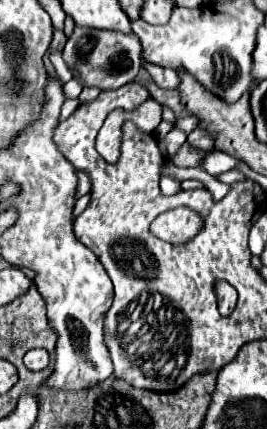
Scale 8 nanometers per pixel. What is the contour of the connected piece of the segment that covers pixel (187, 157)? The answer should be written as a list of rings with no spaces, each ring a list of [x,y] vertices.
[[[184,143],[180,147],[180,153],[176,153],[176,157],[172,157],[172,163],[178,165],[178,167],[198,167],[200,159],[204,157],[206,151],[198,151],[198,149],[192,149],[188,143]]]

